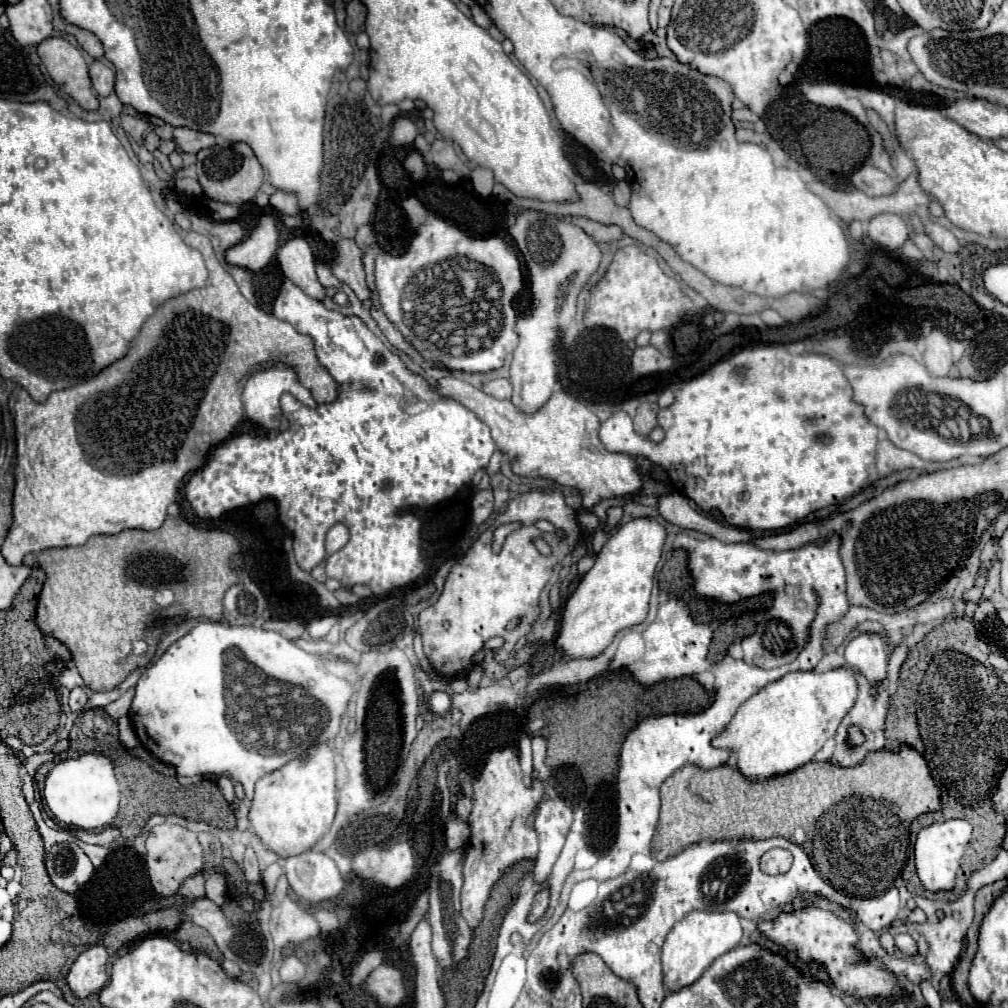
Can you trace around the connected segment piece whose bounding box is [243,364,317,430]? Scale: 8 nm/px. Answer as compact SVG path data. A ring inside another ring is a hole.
M277 364L277 368L261 370L261 372L253 374L253 376L247 380L245 390L243 390L243 406L245 406L247 418L253 420L255 424L267 428L267 430L277 430L277 428L279 428L279 400L281 400L283 394L293 394L299 402L303 402L303 404L309 406L309 408L315 408L315 406L317 406L317 402L313 400L311 392L297 382L295 372L293 372L289 366Z

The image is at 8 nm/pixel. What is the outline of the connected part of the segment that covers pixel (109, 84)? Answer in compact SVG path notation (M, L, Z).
M93 62L89 66L93 88L99 96L109 96L115 88L115 72L107 62Z

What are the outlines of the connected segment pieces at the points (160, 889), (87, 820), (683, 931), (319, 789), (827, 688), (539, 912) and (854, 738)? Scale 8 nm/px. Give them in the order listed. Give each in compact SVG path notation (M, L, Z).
M161 824L153 828L151 834L147 834L147 868L149 868L149 878L157 894L161 896L173 896L181 882L195 872L203 868L203 848L197 840L197 834L183 828L183 826L171 826L171 824Z
M85 752L77 758L61 760L47 774L43 800L51 814L67 826L95 830L111 824L119 812L119 784L111 758L97 752Z
M691 912L689 916L685 916L685 920L673 926L663 944L663 988L667 992L679 992L681 988L697 982L715 958L741 942L741 936L743 930L739 924L739 916L733 912Z
M317 744L303 756L291 760L273 774L261 778L249 810L249 822L255 836L283 858L307 852L323 838L337 810L335 756L329 744Z
M853 670L791 672L767 684L739 706L733 720L711 740L715 748L731 750L737 756L737 770L749 780L767 780L789 774L813 760L823 744L835 736L843 716L855 704L857 680Z
M543 886L541 892L537 892L535 900L533 900L533 908L531 908L531 914L527 918L527 922L537 922L545 916L547 912L547 906L549 906L549 888Z
M849 726L847 728L847 746L859 746L865 742L865 734L859 730L859 726Z

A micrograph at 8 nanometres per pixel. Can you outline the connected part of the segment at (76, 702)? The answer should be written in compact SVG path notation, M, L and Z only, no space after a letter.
M75 686L71 690L71 696L69 696L69 708L73 712L83 712L85 710L85 704L87 704L87 696L85 696L85 690Z

